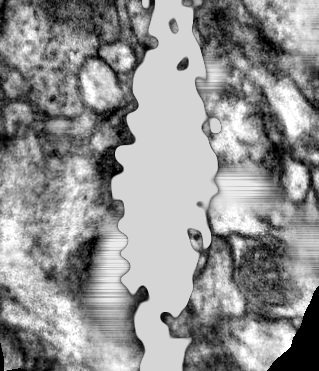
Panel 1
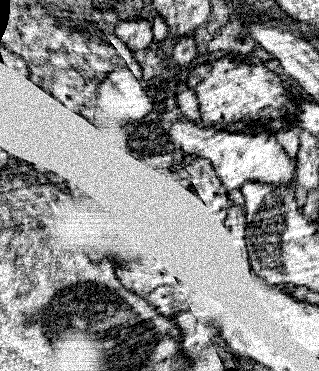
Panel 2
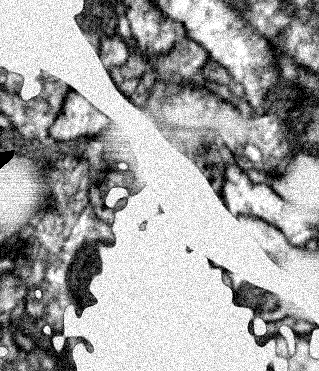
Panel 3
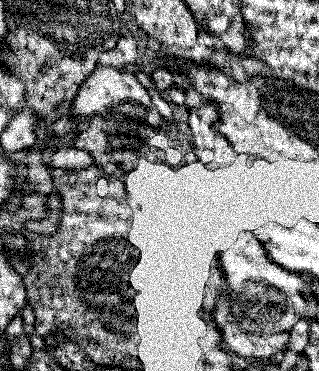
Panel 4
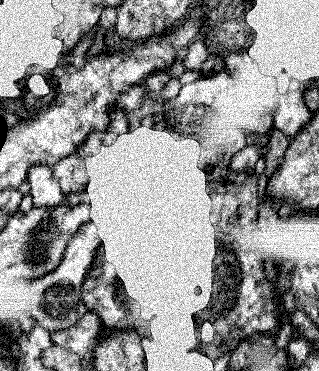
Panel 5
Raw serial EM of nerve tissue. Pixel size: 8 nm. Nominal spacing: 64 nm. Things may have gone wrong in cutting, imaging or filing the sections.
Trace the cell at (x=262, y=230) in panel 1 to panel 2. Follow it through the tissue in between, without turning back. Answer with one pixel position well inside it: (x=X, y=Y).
(x=238, y=159)

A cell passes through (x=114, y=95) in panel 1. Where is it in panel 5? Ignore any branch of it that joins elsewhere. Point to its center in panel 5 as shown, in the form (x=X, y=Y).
(x=202, y=105)

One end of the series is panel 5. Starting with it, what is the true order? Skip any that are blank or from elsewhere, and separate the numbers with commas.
5, 4, 3, 2, 1

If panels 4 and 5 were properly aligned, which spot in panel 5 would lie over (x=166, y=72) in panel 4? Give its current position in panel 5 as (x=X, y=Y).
(x=153, y=74)

